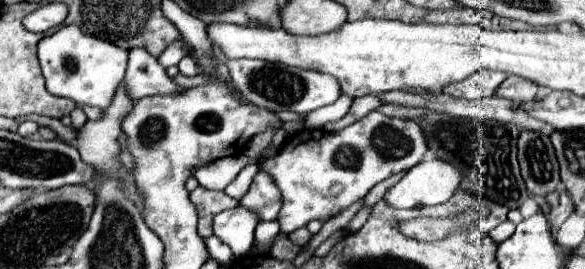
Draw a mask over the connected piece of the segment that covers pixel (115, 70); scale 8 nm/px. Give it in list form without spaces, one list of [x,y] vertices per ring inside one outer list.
[[[76,24],[62,26],[50,36],[44,36],[38,42],[38,60],[42,66],[42,74],[46,78],[46,88],[54,96],[72,98],[78,106],[98,106],[106,108],[124,80],[128,50],[118,48],[102,38],[84,34]]]

